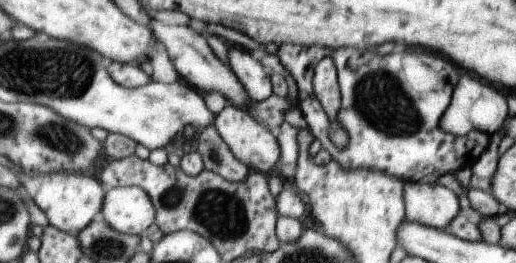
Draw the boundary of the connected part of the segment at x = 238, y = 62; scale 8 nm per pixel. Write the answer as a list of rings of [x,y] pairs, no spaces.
[[[232,48],[229,66],[245,86],[252,100],[260,102],[273,94],[270,76],[264,71],[264,66],[252,58],[248,52]]]

